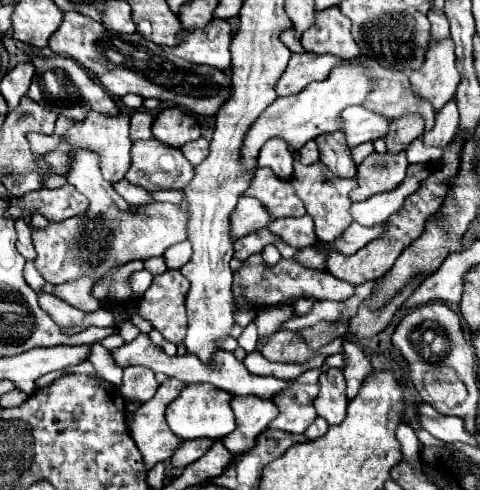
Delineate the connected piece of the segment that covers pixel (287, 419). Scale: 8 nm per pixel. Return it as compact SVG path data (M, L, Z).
M288 379L286 383L286 391L280 391L274 397L274 403L278 405L280 413L270 423L270 427L288 433L304 433L306 427L318 417L314 411L314 399L320 387L300 383L296 379Z

